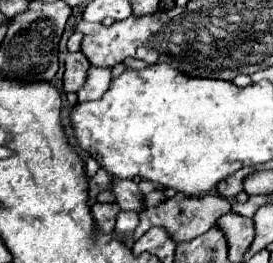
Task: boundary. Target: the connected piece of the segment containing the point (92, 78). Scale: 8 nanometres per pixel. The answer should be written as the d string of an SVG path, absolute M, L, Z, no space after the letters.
M91 66L89 72L87 72L87 78L85 78L85 84L77 92L79 100L85 102L85 100L101 98L107 92L109 82L111 82L111 72L107 68L95 68L95 66Z

